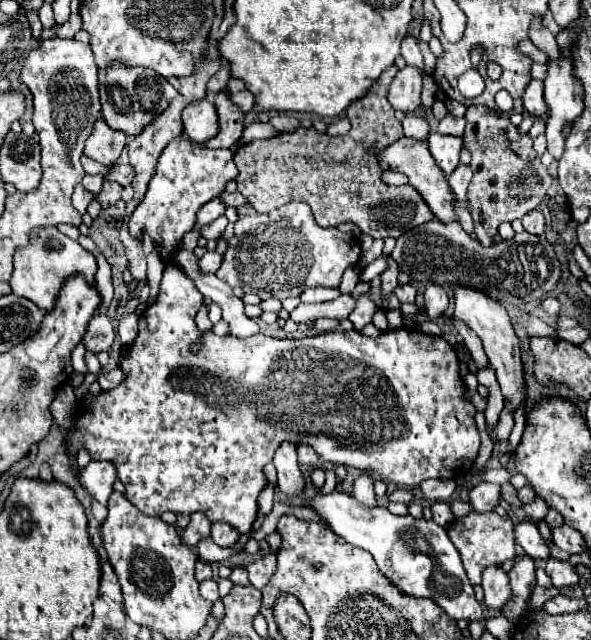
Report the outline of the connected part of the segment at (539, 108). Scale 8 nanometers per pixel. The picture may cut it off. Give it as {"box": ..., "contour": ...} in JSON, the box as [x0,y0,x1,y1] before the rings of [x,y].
{"box":[524,80,546,118],"contour":[[[532,80],[524,92],[524,108],[528,110],[530,116],[538,118],[542,114],[546,114],[546,106],[544,106],[544,82],[542,80]]]}

